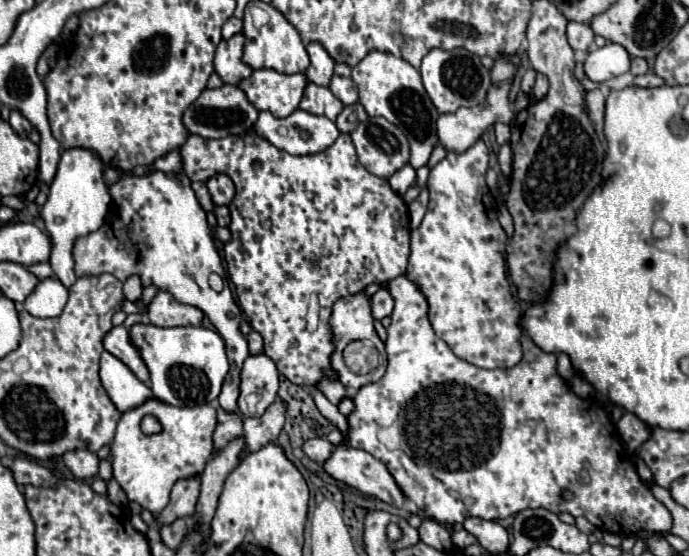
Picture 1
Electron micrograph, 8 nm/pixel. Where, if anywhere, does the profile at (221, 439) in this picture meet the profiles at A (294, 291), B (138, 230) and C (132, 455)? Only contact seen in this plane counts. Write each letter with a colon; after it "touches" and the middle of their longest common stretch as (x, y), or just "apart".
A: apart
B: touches (226, 410)
C: touches (214, 430)

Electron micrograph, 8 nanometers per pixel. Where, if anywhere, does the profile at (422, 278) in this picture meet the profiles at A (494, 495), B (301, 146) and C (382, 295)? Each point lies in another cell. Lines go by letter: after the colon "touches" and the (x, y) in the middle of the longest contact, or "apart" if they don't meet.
A: touches (447, 343)
B: apart
C: apart

